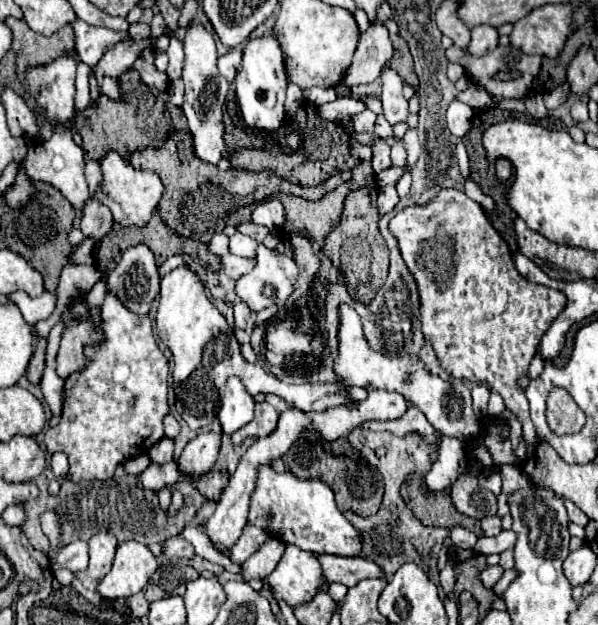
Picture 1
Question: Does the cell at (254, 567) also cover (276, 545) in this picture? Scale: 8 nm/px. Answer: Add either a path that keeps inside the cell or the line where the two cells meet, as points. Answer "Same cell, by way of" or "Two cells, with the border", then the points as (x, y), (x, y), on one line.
Same cell, by way of (262, 555)

